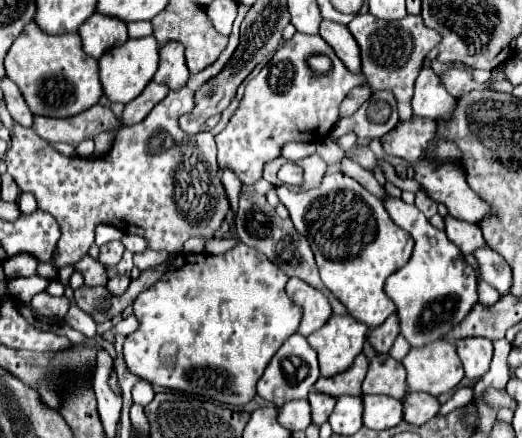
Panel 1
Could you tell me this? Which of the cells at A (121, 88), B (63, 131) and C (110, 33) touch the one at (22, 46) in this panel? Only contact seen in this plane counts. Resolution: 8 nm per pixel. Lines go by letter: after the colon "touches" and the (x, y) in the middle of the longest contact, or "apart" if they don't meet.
A: touches (98, 77)
B: touches (64, 117)
C: touches (83, 49)

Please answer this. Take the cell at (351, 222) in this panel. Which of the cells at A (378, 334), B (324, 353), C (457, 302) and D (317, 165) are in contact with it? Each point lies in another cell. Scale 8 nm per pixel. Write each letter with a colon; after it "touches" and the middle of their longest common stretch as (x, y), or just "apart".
A: touches (383, 321)
B: touches (358, 320)
C: touches (408, 258)
D: touches (310, 188)

